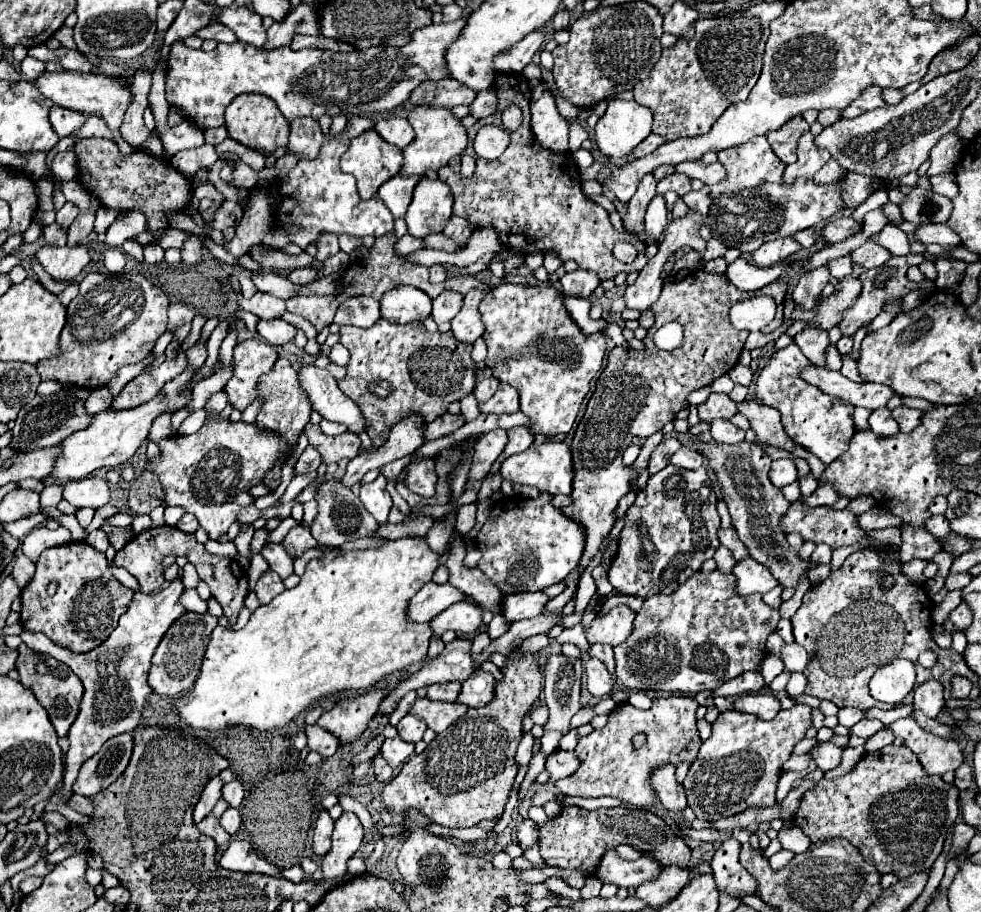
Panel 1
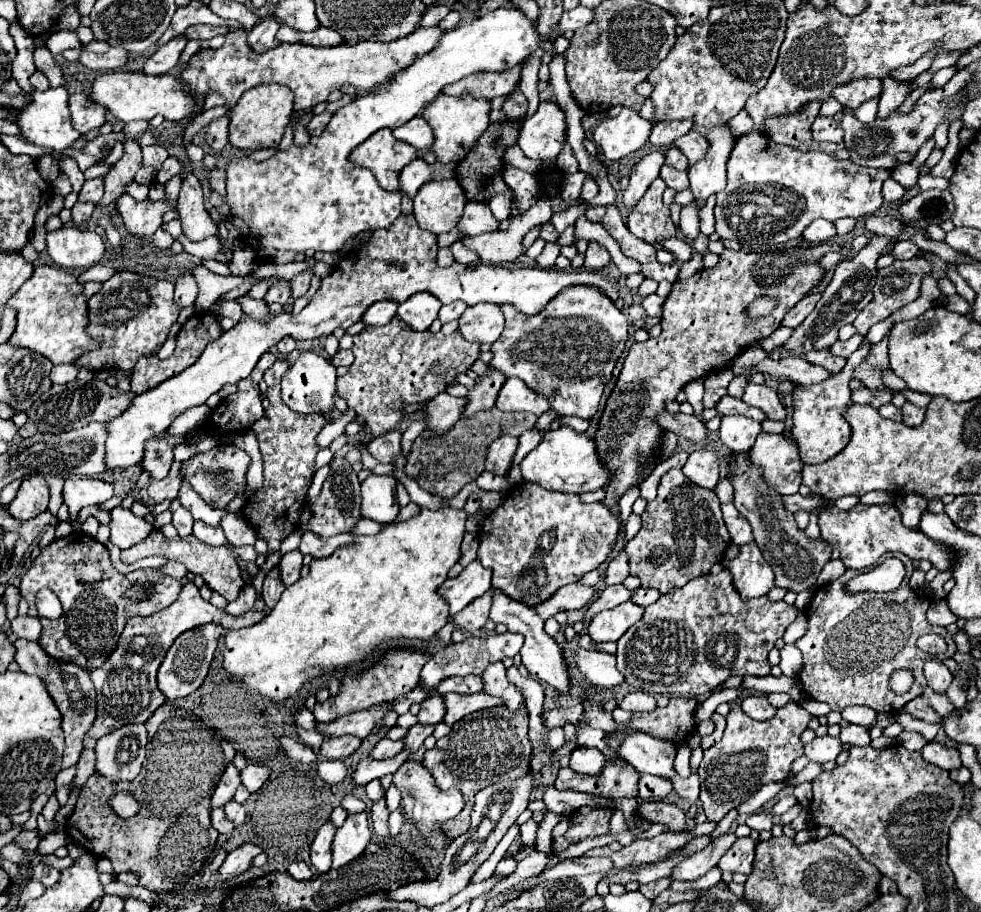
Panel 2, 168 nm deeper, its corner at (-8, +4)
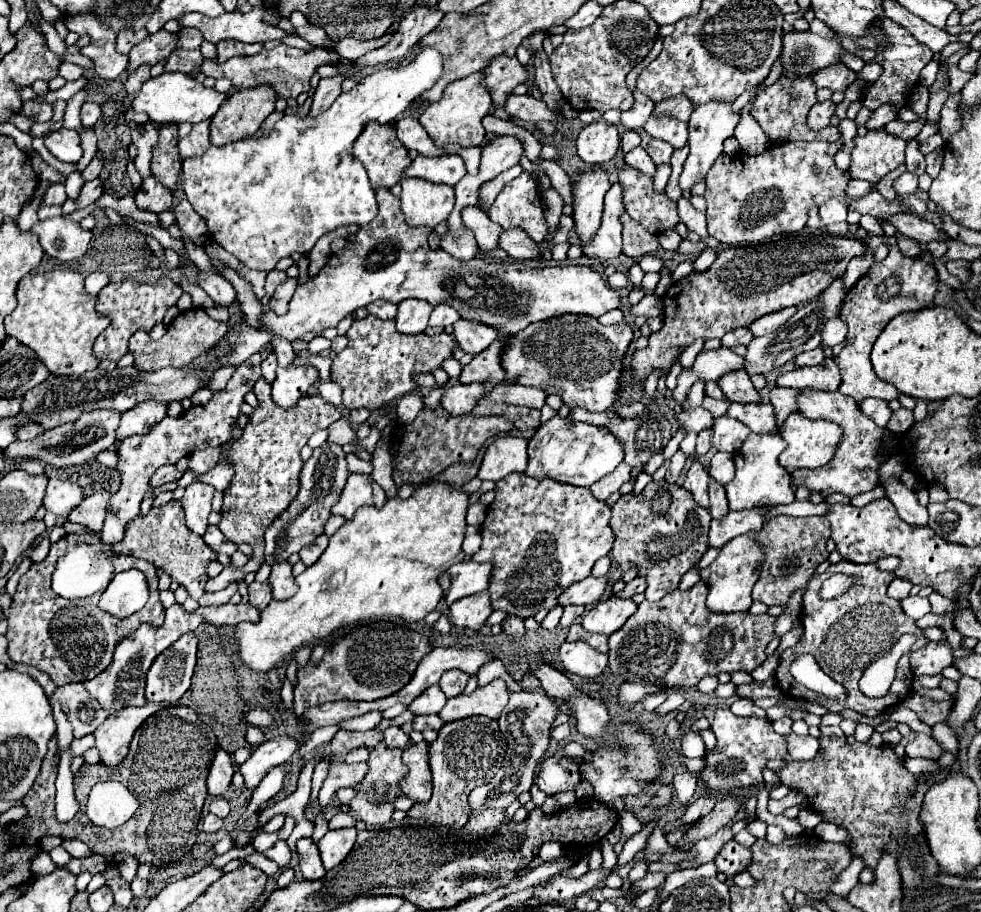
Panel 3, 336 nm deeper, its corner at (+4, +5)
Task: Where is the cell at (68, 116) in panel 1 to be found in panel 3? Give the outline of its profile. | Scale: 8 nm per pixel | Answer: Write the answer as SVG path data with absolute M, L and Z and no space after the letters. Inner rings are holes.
M85 102L83 108L81 108L81 122L83 126L91 128L101 116L101 106L99 104L93 104L93 102Z

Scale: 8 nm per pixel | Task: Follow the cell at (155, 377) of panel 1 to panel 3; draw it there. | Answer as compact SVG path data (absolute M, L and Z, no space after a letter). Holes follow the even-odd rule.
M191 308L187 312L181 312L167 328L165 336L159 340L151 340L151 336L141 330L135 332L135 336L131 336L129 340L129 352L135 356L135 368L141 370L161 370L165 366L185 366L189 364L189 360L195 360L201 352L205 352L207 348L211 348L223 334L227 332L227 324L225 322L215 322L213 318L207 316L205 310L201 308Z

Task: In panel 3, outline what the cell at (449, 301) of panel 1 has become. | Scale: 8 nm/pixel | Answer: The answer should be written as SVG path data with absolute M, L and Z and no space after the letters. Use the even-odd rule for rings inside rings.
M443 304L443 306L435 306L433 308L431 318L429 318L429 326L451 326L457 320L459 320L457 310L453 310L447 304Z

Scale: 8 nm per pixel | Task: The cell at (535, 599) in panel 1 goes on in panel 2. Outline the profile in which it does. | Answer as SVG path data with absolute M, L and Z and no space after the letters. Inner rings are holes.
M581 583L565 585L561 589L557 589L557 593L553 593L547 601L535 605L535 613L541 619L547 621L549 617L559 613L561 609L563 611L581 609L581 607L585 607L593 599L593 591L595 591L595 587L587 587L587 585L581 585Z

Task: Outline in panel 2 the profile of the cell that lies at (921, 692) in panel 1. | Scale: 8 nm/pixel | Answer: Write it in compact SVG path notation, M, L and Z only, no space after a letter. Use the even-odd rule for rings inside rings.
M931 659L931 661L925 663L925 679L927 679L927 685L929 685L935 693L943 695L943 693L947 693L949 685L951 685L951 681L953 681L953 675L951 675L951 671L949 671L941 661Z

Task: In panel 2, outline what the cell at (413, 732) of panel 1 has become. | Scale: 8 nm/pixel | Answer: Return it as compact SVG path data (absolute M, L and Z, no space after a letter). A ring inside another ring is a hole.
M433 695L421 703L421 711L417 719L421 725L437 725L443 719L443 715L445 715L445 709L443 709L441 695Z

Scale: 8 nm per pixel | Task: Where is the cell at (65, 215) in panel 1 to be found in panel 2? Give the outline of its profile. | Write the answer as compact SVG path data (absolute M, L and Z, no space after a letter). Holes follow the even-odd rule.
M91 179L91 181L85 181L83 189L79 191L79 201L87 203L97 203L101 199L101 179Z

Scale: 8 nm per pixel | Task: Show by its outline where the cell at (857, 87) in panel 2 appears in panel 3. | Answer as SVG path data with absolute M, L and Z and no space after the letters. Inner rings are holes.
M831 64L827 68L821 68L813 72L811 80L815 82L817 88L829 88L833 92L837 90L847 90L849 84L855 82L855 72L849 70L845 64Z

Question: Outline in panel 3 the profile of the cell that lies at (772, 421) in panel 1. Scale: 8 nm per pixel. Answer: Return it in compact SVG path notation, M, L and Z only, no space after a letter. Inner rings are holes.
M745 370L727 372L725 376L721 376L717 380L717 384L719 384L721 392L725 394L725 398L731 400L731 402L747 404L747 402L759 402L761 400L759 392L751 384L751 380L749 380L749 376L747 376Z

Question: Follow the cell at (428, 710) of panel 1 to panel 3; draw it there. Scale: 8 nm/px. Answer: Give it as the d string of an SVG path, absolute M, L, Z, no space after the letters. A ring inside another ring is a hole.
M497 678L483 688L477 688L471 696L461 694L457 698L449 698L447 704L441 708L439 716L445 722L461 720L467 716L487 716L491 720L499 720L507 702L509 702L509 690L505 686L505 680Z

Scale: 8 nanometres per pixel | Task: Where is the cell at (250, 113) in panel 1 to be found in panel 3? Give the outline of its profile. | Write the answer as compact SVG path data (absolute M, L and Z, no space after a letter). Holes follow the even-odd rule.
M257 86L231 94L211 118L211 144L221 146L241 136L253 136L263 120L275 110L275 92Z

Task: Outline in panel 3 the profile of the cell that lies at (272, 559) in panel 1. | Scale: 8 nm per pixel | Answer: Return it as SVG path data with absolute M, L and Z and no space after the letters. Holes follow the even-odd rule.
M275 564L269 576L269 582L273 586L273 598L275 600L287 600L297 592L297 584L295 584L295 576L291 572L291 564Z

